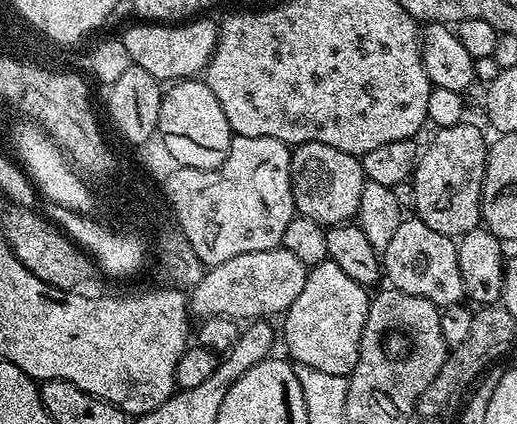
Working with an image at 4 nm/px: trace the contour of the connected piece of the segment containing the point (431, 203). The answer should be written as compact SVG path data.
M462 120L455 126L436 129L435 139L431 142L431 147L424 149L419 156L419 163L415 166L413 175L413 185L415 187L415 205L414 213L417 215L420 222L424 222L429 228L433 228L433 232L441 232L452 236L461 236L465 232L476 229L481 222L481 207L483 205L483 177L485 176L485 168L487 167L487 151L489 149L488 139L483 139L483 134L475 126L470 126L467 120Z

